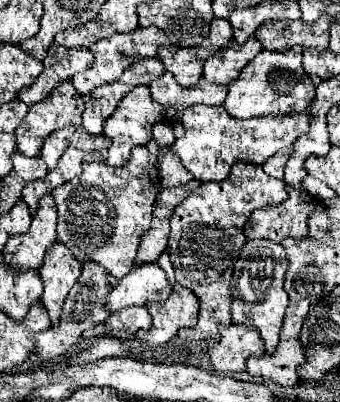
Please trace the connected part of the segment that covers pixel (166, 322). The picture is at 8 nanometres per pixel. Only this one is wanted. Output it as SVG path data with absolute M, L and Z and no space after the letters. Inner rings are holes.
M173 284L173 292L165 302L149 302L153 326L137 332L137 338L149 346L161 346L175 338L179 328L193 328L197 324L199 298L189 288Z

